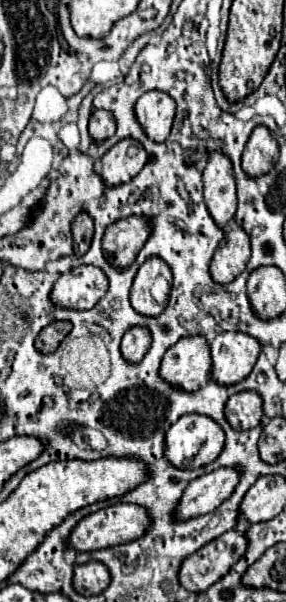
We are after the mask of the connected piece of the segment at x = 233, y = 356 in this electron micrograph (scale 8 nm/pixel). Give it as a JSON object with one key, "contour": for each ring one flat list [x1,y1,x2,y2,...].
{"contour":[[238,331,218,333,210,343,212,377,222,385,234,385,250,375,262,345,256,337]]}

